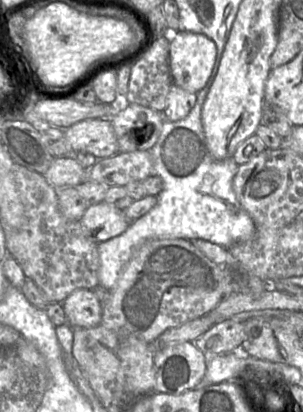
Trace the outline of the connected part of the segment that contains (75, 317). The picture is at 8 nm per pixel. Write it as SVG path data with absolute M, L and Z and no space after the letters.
M92 289L74 290L62 303L67 324L73 327L93 328L101 323L102 303Z

